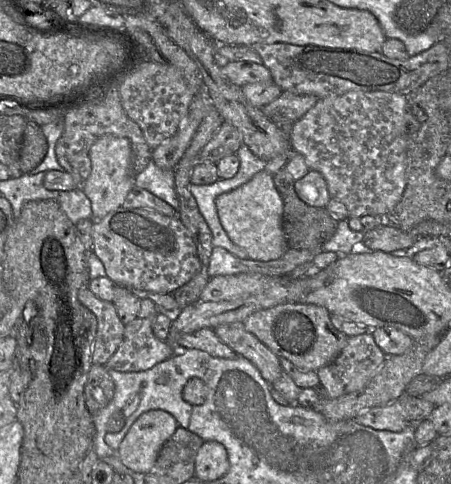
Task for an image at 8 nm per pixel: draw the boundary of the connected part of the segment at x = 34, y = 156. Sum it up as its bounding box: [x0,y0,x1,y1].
[19,121,48,173]

